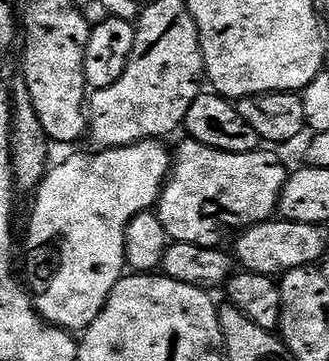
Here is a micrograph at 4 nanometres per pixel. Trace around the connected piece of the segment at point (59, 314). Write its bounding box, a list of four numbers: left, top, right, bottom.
[25,141,171,333]

